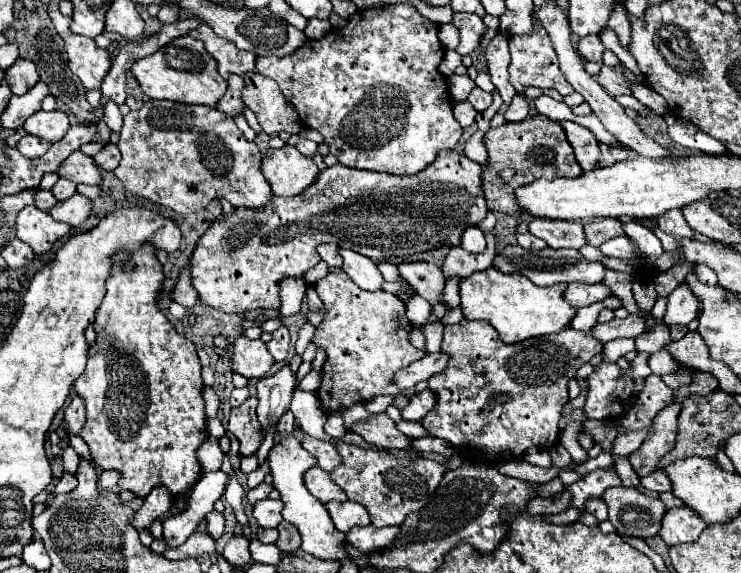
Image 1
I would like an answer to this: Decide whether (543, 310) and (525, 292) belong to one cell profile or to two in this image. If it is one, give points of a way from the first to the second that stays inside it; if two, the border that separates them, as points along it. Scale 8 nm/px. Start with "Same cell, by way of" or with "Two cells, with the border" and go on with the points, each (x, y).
Same cell, by way of (532, 303)

